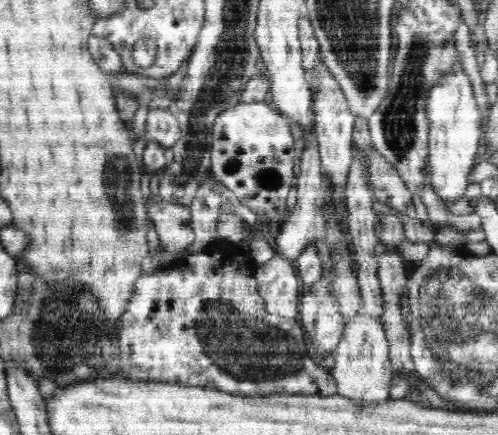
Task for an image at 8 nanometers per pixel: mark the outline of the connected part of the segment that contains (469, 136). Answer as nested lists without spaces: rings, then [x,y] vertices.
[[[452,72],[449,78],[438,82],[430,90],[427,103],[429,121],[429,160],[432,182],[435,192],[442,196],[444,202],[460,200],[468,188],[468,174],[474,168],[476,152],[480,148],[482,128],[480,110],[474,97],[474,88],[466,72]]]

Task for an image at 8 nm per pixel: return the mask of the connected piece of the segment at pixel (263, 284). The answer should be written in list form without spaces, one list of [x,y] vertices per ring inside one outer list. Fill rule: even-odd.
[[[278,255],[255,267],[257,292],[265,301],[265,310],[288,318],[299,315],[296,264]]]

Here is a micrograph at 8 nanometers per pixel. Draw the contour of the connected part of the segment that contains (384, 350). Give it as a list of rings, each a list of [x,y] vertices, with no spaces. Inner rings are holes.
[[[361,307],[361,312],[353,320],[346,321],[344,335],[336,346],[336,364],[331,369],[337,383],[337,392],[342,396],[352,397],[358,401],[384,401],[390,396],[390,386],[393,378],[393,367],[389,360],[389,346],[385,336],[383,324],[378,319],[368,316]]]

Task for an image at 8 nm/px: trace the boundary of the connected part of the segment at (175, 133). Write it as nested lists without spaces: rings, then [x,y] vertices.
[[[152,109],[146,120],[146,136],[160,143],[164,148],[172,148],[181,138],[175,109]]]

